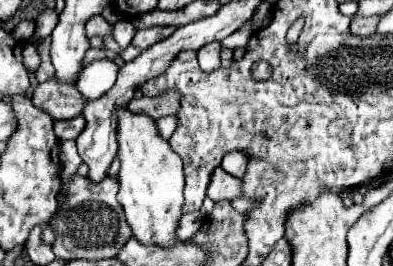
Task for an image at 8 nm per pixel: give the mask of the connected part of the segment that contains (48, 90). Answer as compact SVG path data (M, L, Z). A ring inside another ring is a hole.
M51 77L49 81L35 87L33 105L47 111L53 119L71 119L75 115L81 115L83 99L79 99L79 93L73 85L59 83L57 77Z

